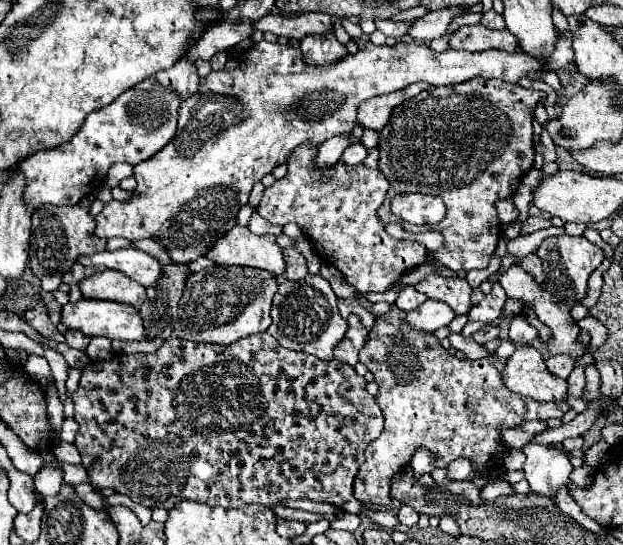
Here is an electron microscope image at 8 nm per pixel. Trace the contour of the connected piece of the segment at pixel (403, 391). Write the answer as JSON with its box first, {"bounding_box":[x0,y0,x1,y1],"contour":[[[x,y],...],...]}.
{"bounding_box":[354,307,570,505],"contour":[[[392,307],[392,311],[376,317],[374,327],[368,333],[368,341],[364,343],[364,349],[360,349],[360,363],[368,367],[370,373],[374,373],[374,381],[380,387],[380,397],[376,399],[382,413],[384,413],[384,431],[382,435],[372,441],[366,449],[366,461],[360,467],[356,479],[354,479],[354,497],[362,505],[388,505],[390,503],[390,481],[396,471],[402,471],[410,465],[416,449],[426,449],[434,455],[434,467],[448,467],[454,459],[470,459],[474,471],[478,475],[490,477],[492,471],[502,469],[502,449],[506,449],[500,431],[502,429],[512,429],[518,427],[526,421],[538,419],[538,421],[548,421],[550,417],[562,419],[566,411],[570,411],[570,405],[566,401],[550,401],[550,403],[540,403],[530,397],[522,397],[518,393],[512,393],[510,389],[504,387],[500,371],[504,369],[506,361],[488,355],[484,359],[456,359],[452,357],[436,339],[432,333],[420,333],[420,329],[412,329],[404,321],[404,313],[398,307]]]}

